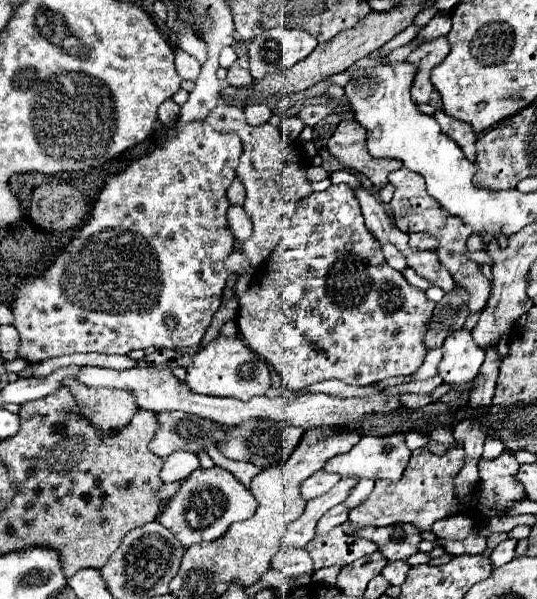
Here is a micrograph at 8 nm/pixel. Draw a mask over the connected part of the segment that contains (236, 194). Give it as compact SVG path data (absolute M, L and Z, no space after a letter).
M236 179L236 181L230 185L230 189L228 189L228 201L230 201L232 205L242 205L244 199L246 199L246 189L242 187L242 181Z

